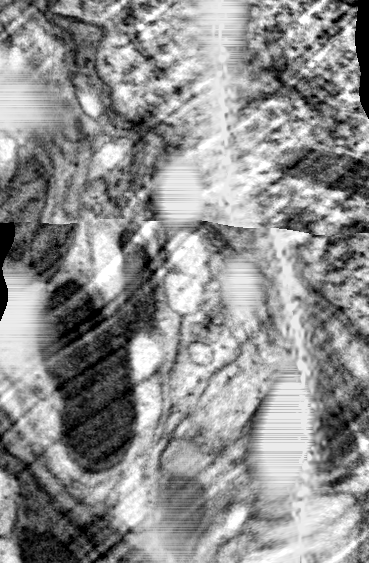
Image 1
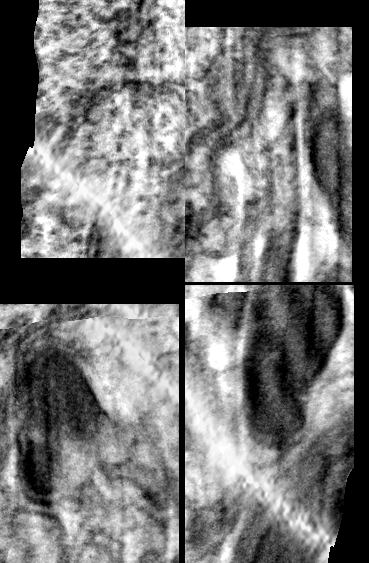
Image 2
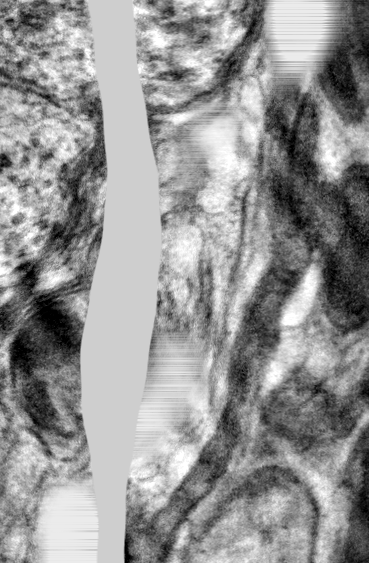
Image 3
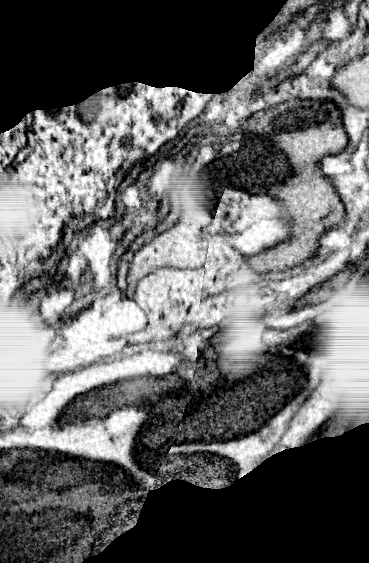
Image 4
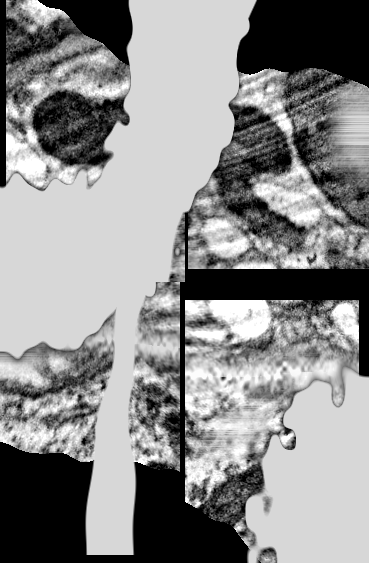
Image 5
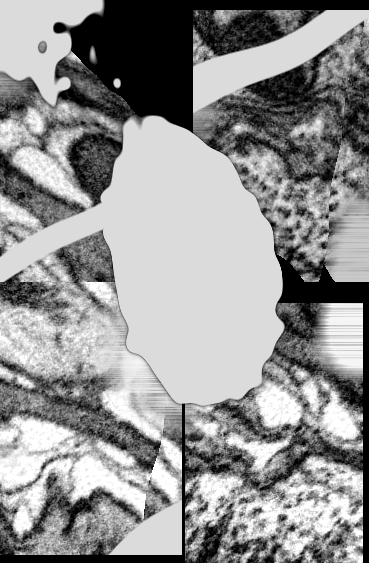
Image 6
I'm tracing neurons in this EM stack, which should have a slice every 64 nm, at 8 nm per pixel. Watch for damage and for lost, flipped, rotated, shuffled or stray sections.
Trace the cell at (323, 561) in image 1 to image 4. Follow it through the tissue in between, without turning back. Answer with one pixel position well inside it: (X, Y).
(360, 79)

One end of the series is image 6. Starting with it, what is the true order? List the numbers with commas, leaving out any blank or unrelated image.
6, 3, 4, 2, 5, 1

